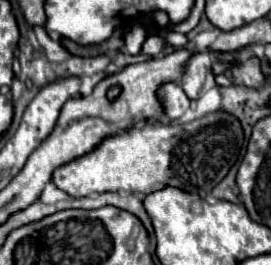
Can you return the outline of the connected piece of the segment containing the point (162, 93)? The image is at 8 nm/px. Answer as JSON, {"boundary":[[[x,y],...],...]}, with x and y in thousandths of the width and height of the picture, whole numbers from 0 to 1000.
{"boundary":[[[601,309],[601,325],[579,340],[579,377],[601,408],[601,430],[631,453],[668,445],[697,415],[697,370],[661,309]]]}

